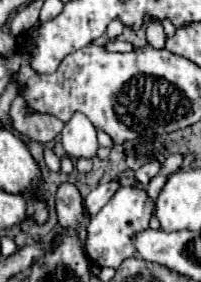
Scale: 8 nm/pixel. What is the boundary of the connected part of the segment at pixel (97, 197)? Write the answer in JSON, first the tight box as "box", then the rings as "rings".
{"box":[85,179,119,215],"rings":[[[111,179],[109,183],[101,183],[97,189],[93,189],[87,197],[85,197],[85,207],[89,211],[89,215],[97,215],[99,209],[115,195],[115,191],[119,189],[119,181],[117,179]]]}

